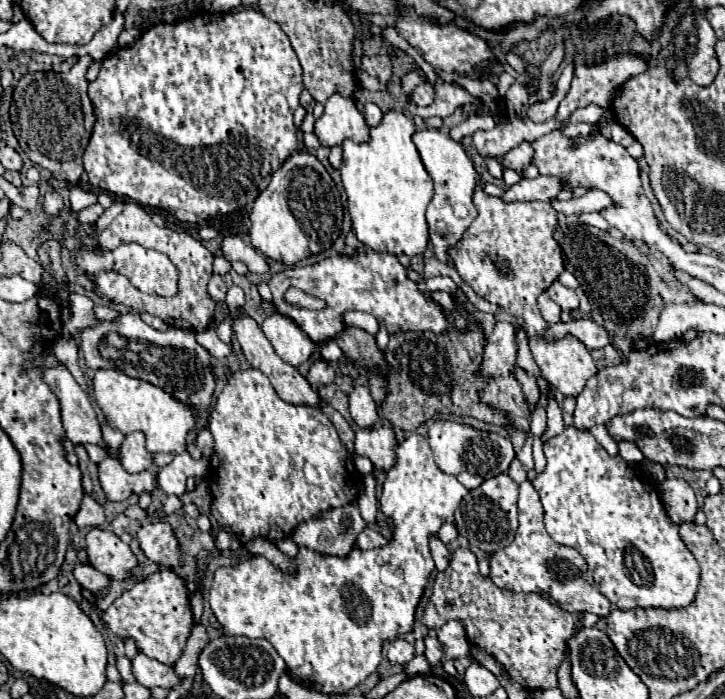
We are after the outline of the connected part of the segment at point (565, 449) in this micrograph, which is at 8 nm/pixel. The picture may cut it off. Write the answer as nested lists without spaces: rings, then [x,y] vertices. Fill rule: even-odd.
[[[566,428],[562,434],[544,442],[546,468],[532,482],[544,506],[544,524],[554,542],[572,546],[586,560],[596,588],[618,610],[632,608],[664,608],[678,610],[694,602],[700,582],[700,566],[690,550],[680,542],[678,524],[666,514],[656,488],[634,476],[634,468],[620,456],[608,456],[588,430]]]

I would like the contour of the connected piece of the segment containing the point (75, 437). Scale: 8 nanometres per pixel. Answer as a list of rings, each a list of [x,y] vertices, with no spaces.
[[[64,364],[44,370],[44,382],[56,394],[62,412],[62,424],[66,436],[74,444],[98,444],[100,446],[100,424],[96,412],[88,400],[88,394],[74,380]]]

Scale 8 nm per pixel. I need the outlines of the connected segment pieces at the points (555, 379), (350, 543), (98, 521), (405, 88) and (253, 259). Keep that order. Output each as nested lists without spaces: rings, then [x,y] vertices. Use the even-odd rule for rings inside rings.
[[[532,338],[530,350],[532,350],[532,356],[534,356],[536,364],[542,370],[542,376],[548,380],[548,384],[552,388],[562,392],[564,396],[574,396],[576,398],[584,390],[586,380],[592,378],[598,372],[590,352],[586,350],[586,346],[582,342],[576,342],[576,338],[562,338],[560,342],[550,342],[550,344],[544,342],[542,338]]]
[[[352,502],[344,508],[334,508],[322,516],[300,524],[290,540],[312,552],[346,558],[354,546],[356,536],[366,528],[362,516],[358,516],[358,504]]]
[[[84,494],[82,504],[80,504],[80,510],[78,510],[78,514],[76,514],[74,520],[76,520],[76,524],[78,524],[80,528],[84,528],[84,526],[88,526],[88,528],[92,528],[92,526],[102,526],[102,524],[106,522],[102,506],[100,506],[90,494]]]
[[[408,72],[404,78],[400,78],[400,86],[402,86],[402,92],[407,95],[412,94],[412,90],[420,84],[420,76],[414,74],[414,72]]]
[[[224,236],[222,238],[222,256],[228,260],[228,262],[234,262],[234,260],[242,260],[248,264],[250,272],[258,272],[258,274],[264,274],[268,272],[268,264],[264,260],[264,256],[260,256],[250,244],[246,244],[240,236]]]

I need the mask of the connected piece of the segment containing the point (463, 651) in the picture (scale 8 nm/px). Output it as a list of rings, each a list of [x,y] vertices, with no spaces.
[[[446,622],[440,630],[438,630],[438,640],[442,644],[442,660],[458,660],[458,658],[470,658],[472,662],[476,662],[470,654],[470,642],[464,634],[464,628],[458,622]]]

